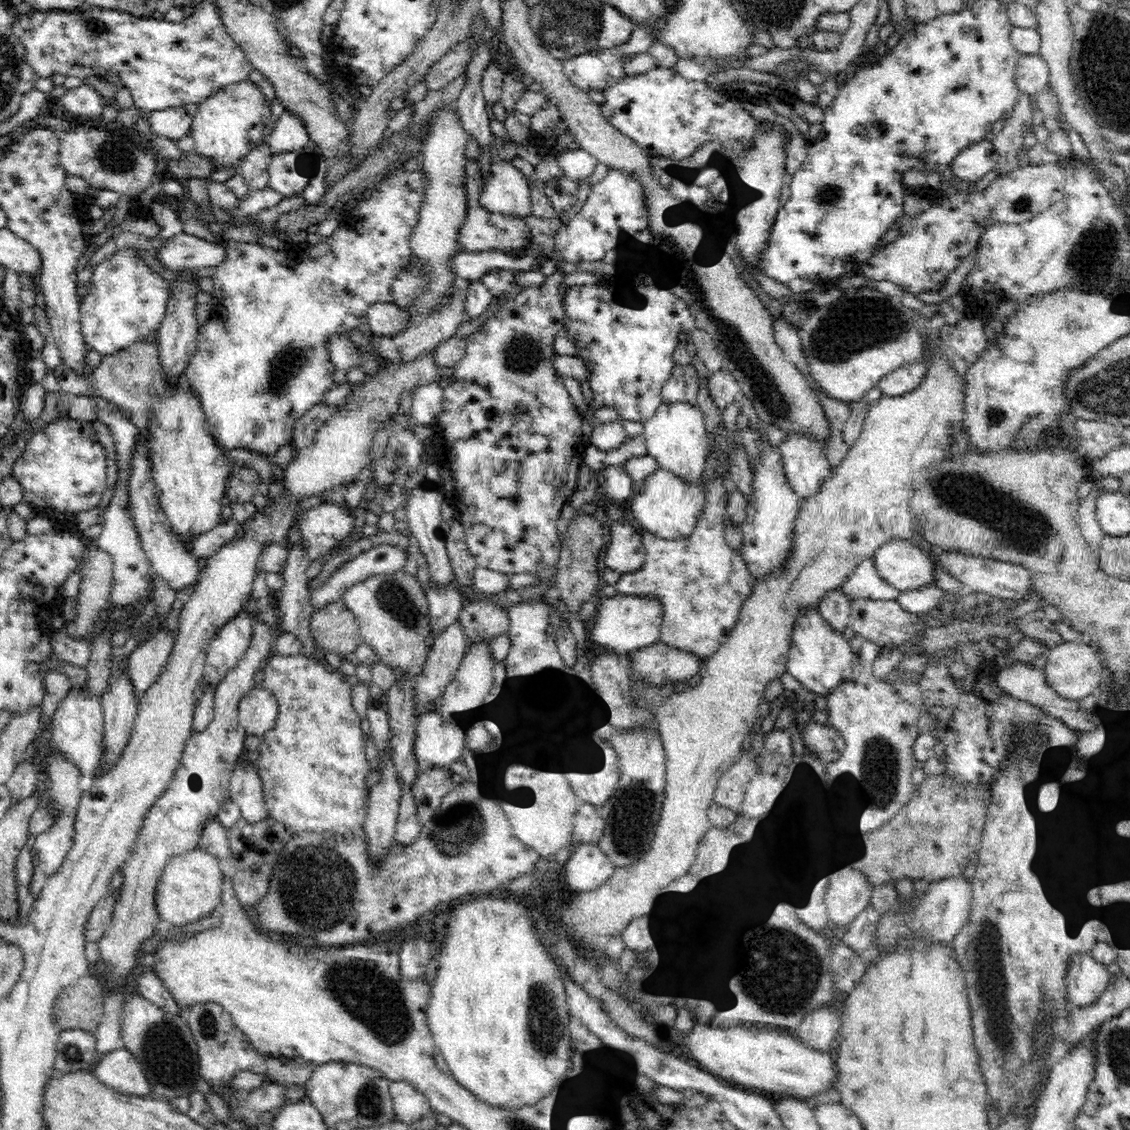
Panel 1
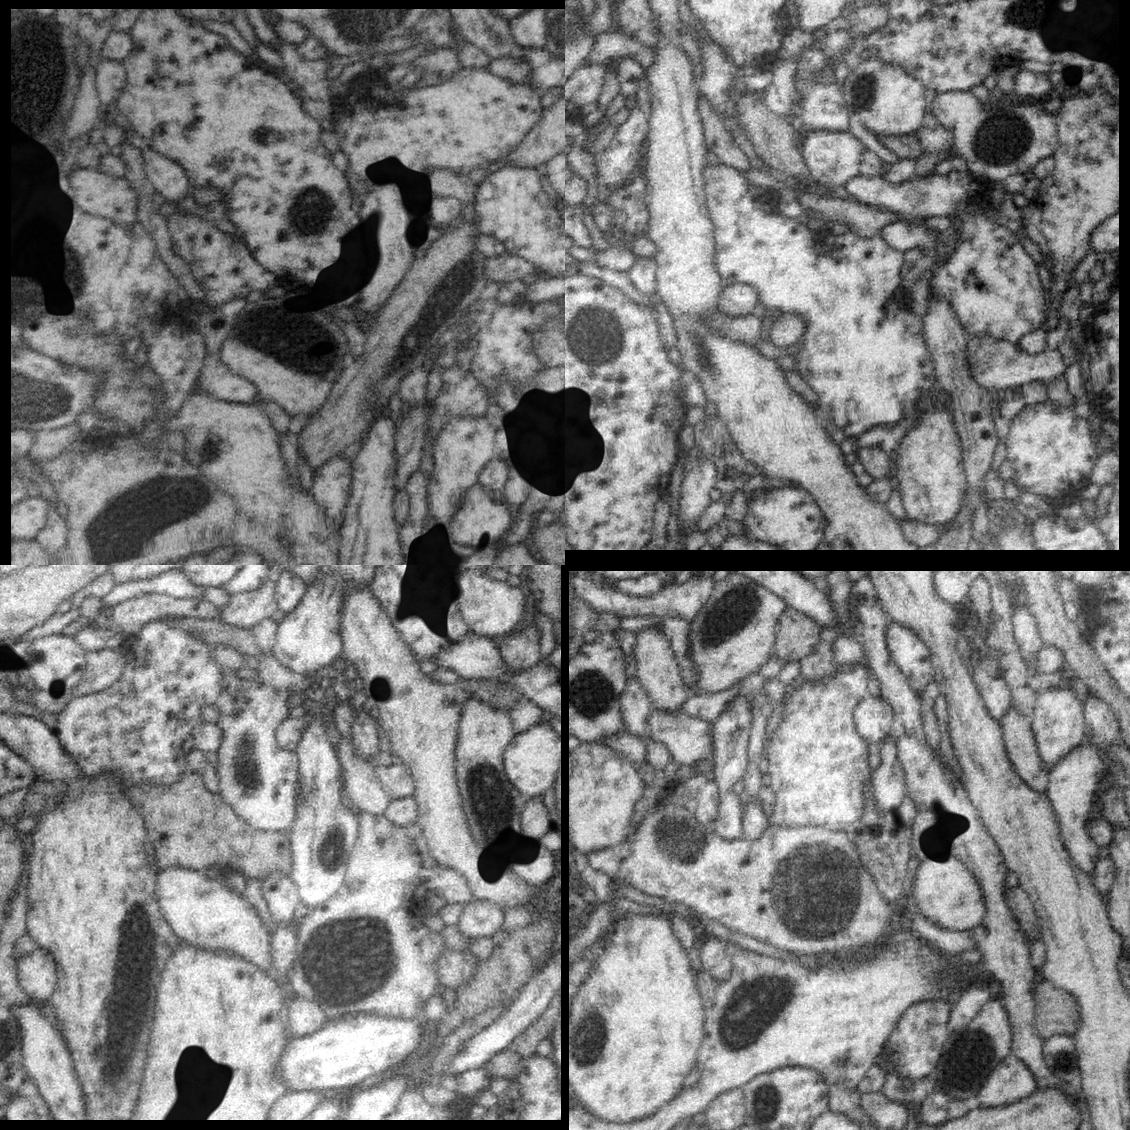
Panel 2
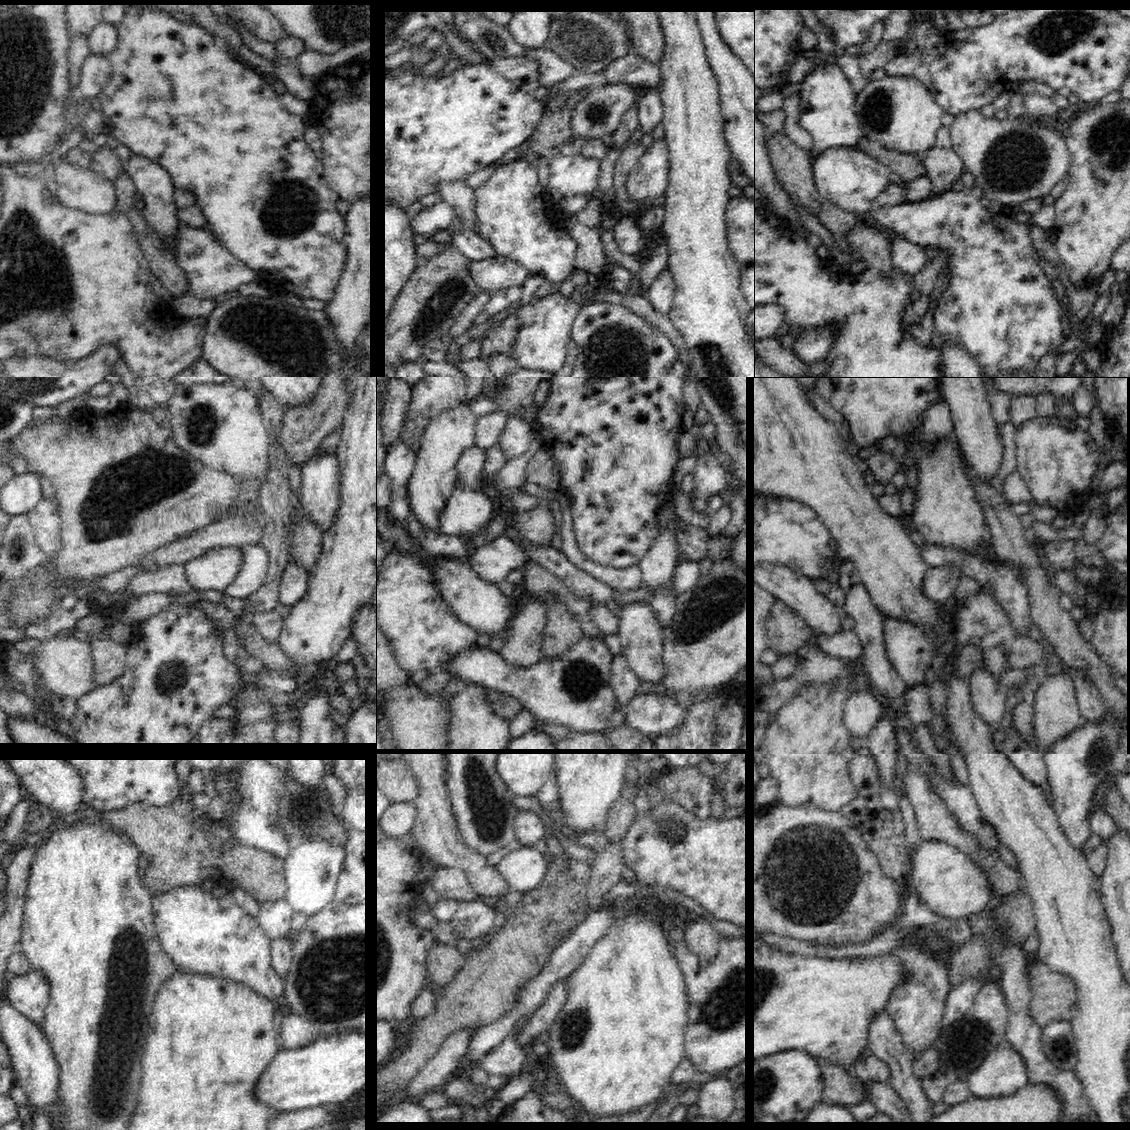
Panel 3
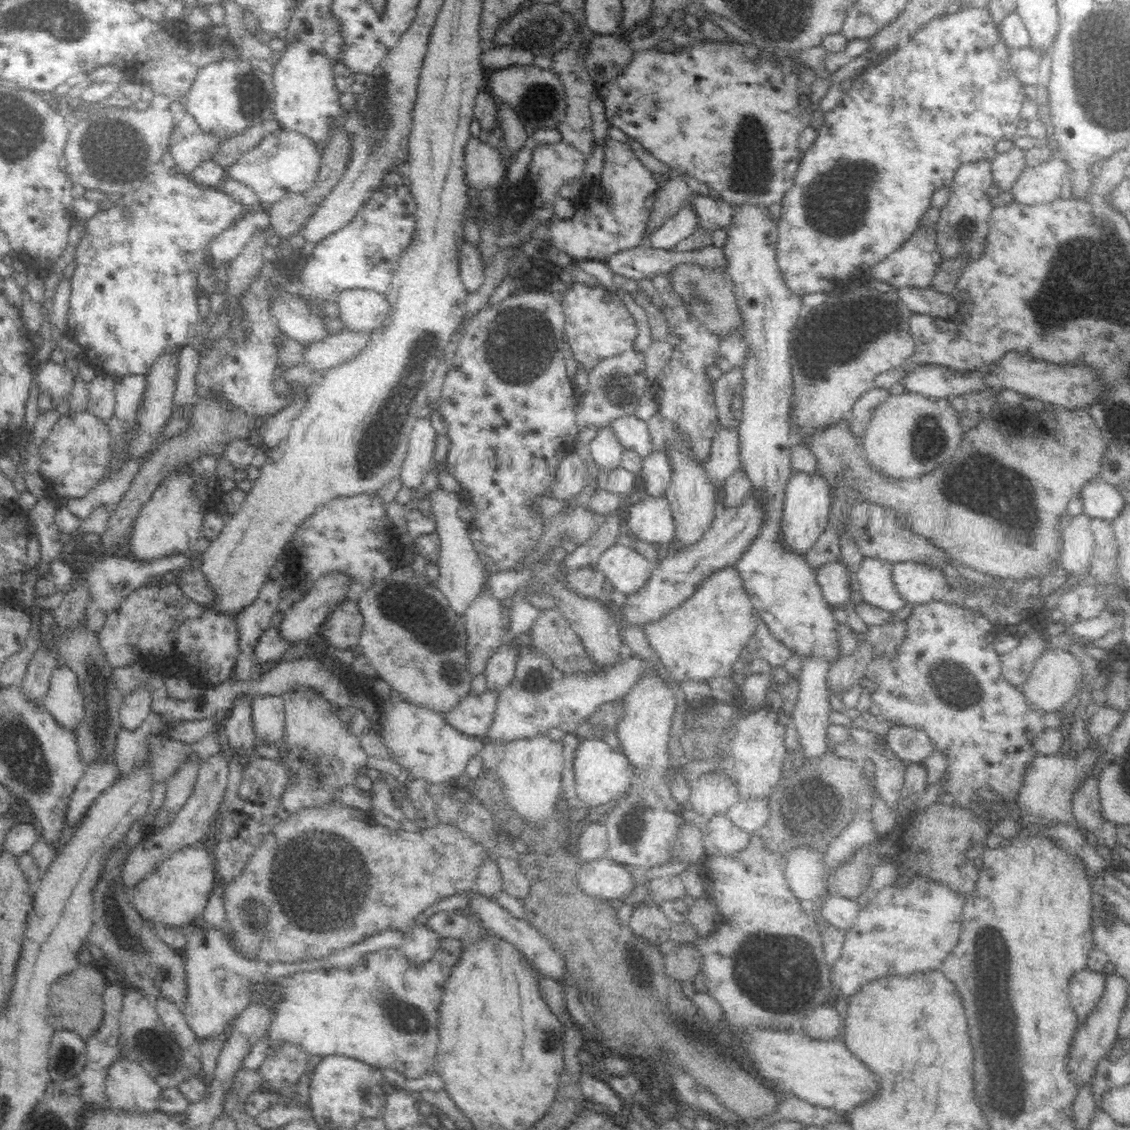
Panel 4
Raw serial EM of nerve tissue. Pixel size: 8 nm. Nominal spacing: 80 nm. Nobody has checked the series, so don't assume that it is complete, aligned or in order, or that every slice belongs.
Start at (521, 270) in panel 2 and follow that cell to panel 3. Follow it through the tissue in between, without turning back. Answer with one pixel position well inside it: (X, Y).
(493, 275)

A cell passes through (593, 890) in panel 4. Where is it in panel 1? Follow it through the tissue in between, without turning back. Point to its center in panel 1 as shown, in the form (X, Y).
(588, 868)

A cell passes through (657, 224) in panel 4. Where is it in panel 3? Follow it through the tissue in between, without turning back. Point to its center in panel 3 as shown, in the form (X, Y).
(460, 196)

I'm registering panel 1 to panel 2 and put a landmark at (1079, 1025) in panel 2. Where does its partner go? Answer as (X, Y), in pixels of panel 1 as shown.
(54, 1019)

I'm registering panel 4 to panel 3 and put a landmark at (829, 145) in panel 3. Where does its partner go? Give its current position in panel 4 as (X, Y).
(301, 136)

